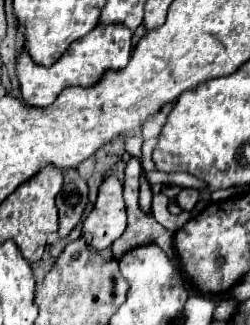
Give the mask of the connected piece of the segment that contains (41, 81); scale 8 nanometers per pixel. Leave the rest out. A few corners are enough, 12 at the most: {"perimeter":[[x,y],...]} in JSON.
{"perimeter":[[98,25],[52,65],[22,53],[22,99],[46,107],[66,87],[94,87],[120,71],[132,31]]}

